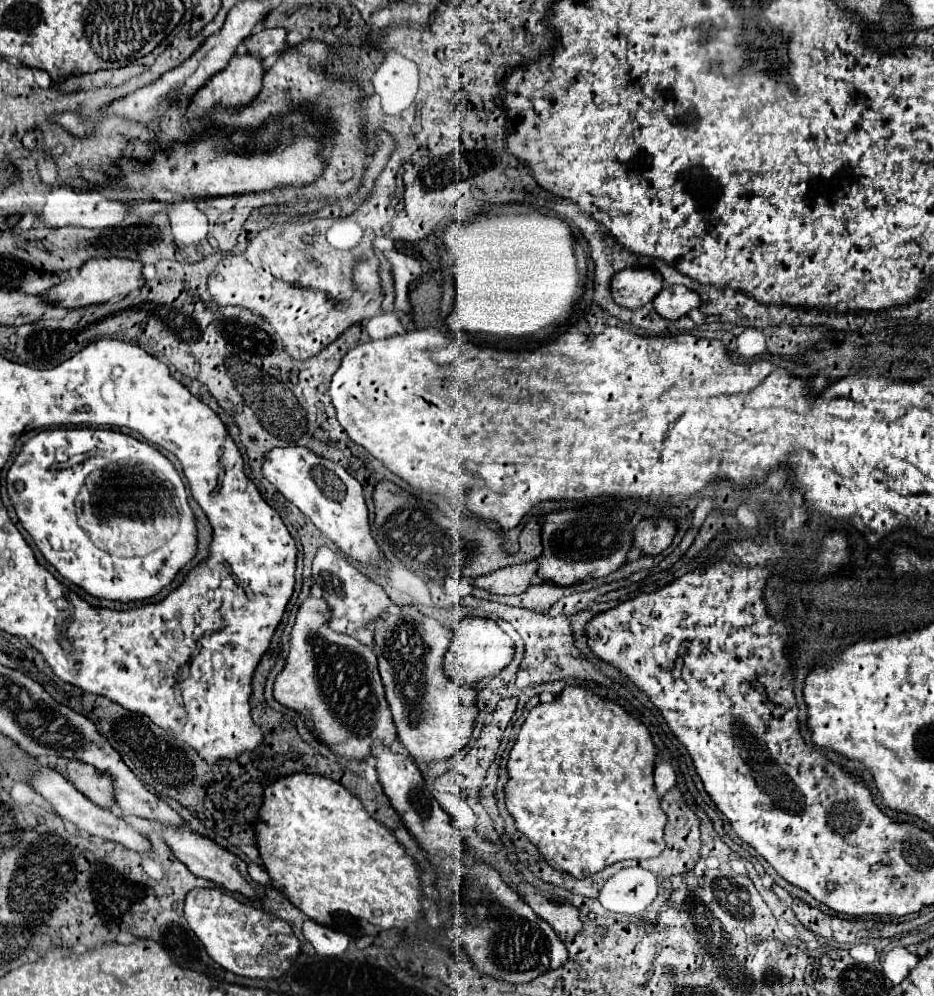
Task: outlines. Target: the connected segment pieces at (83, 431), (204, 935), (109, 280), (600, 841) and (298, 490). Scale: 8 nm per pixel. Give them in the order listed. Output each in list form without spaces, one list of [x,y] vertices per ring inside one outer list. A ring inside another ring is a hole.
[[[49,428],[29,438],[21,452],[15,456],[9,472],[7,472],[7,490],[17,510],[21,526],[31,534],[35,546],[45,556],[45,560],[67,580],[83,588],[87,594],[103,600],[117,602],[133,602],[145,600],[159,594],[165,586],[173,582],[177,572],[195,558],[197,554],[197,526],[191,506],[187,504],[185,486],[175,470],[175,466],[151,444],[139,442],[131,436],[119,434],[115,430],[103,428]],[[99,434],[99,442],[97,442]],[[97,456],[97,458],[93,458]],[[99,456],[111,456],[111,460],[131,458],[135,464],[155,470],[159,478],[173,484],[179,500],[181,500],[181,526],[179,532],[159,550],[141,556],[141,558],[117,558],[103,550],[99,550],[89,536],[77,526],[73,500],[83,486],[85,478],[99,468]],[[65,466],[65,468],[61,468]]]
[[[195,888],[185,898],[185,918],[207,948],[209,956],[225,970],[247,978],[277,978],[287,972],[299,954],[299,940],[291,926],[267,912],[235,900],[219,888]]]
[[[93,258],[83,264],[79,274],[75,278],[67,278],[61,284],[55,284],[47,298],[55,302],[61,308],[83,308],[91,304],[103,304],[115,296],[123,296],[135,288],[141,288],[145,284],[145,278],[141,274],[143,264],[139,260],[129,258]]]
[[[565,686],[565,690],[561,692],[561,696],[555,698],[555,702],[535,706],[529,712],[527,720],[523,722],[523,726],[517,734],[517,740],[511,748],[509,760],[507,760],[509,780],[505,786],[505,806],[511,812],[511,816],[515,818],[515,828],[525,834],[525,838],[541,852],[541,856],[545,858],[545,862],[549,866],[553,866],[555,870],[567,872],[573,878],[587,878],[591,874],[597,874],[605,866],[627,860],[627,858],[641,860],[641,858],[653,858],[653,856],[661,854],[663,828],[667,824],[667,816],[663,814],[663,810],[659,806],[659,796],[653,786],[653,764],[655,764],[655,746],[653,746],[651,734],[645,726],[641,726],[633,716],[629,716],[621,706],[617,706],[609,700],[603,700],[597,694],[593,694],[581,686]]]
[[[275,448],[265,456],[263,474],[323,534],[327,534],[345,556],[371,568],[379,566],[385,560],[383,550],[371,536],[369,512],[363,500],[361,484],[339,464],[319,458],[307,448]]]

